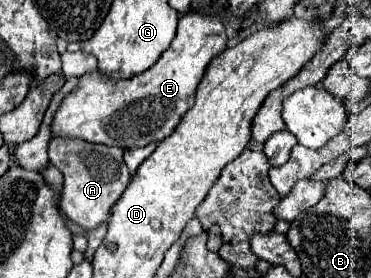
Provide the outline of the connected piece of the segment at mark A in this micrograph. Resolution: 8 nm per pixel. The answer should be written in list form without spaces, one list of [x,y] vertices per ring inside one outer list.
[[[52,139],[48,147],[48,157],[54,167],[64,175],[64,195],[60,209],[74,225],[84,231],[92,231],[102,223],[108,223],[112,207],[122,197],[130,183],[130,171],[122,159],[122,149],[92,145],[80,139]]]

